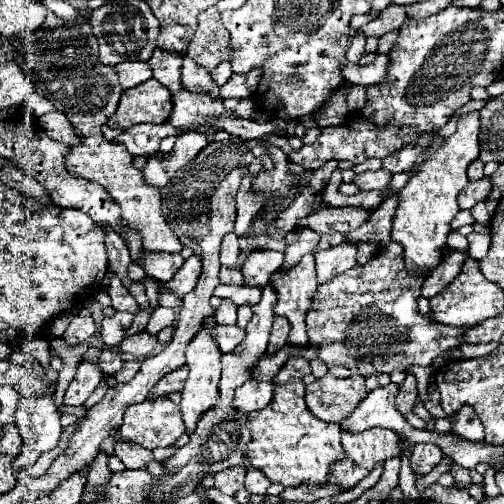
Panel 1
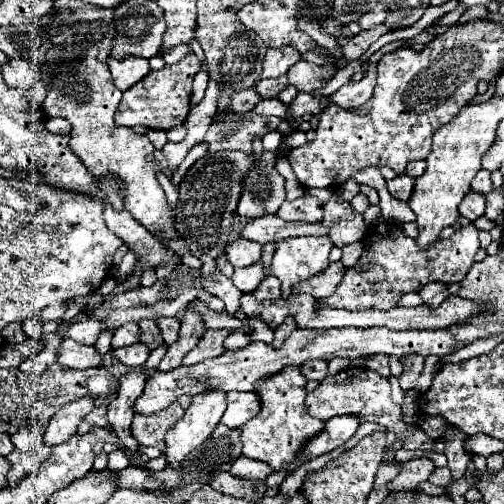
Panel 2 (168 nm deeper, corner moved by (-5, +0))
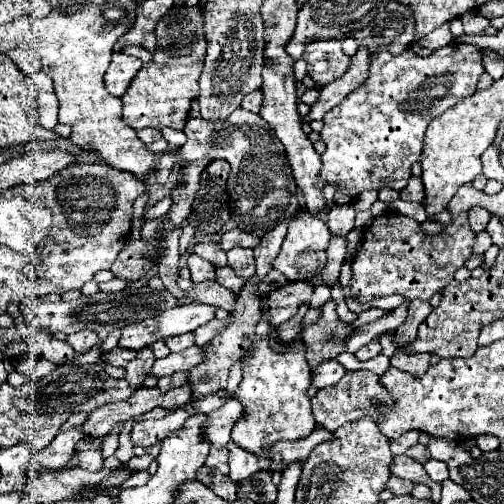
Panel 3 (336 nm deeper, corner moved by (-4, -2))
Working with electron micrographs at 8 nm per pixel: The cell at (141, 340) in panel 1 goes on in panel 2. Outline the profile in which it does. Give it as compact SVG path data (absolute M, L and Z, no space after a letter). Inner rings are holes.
M135 343L135 345L121 347L121 349L115 349L115 351L113 351L113 355L115 355L121 363L125 363L125 365L129 365L129 367L141 367L141 365L145 365L149 353L151 353L151 349L149 349L147 345L143 345L143 343Z

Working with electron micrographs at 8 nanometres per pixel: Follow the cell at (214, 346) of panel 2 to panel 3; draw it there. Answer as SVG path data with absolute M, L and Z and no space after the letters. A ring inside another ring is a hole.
M194 345L194 347L188 347L188 349L180 351L180 353L170 353L164 359L156 359L156 363L154 363L154 367L150 369L148 375L154 375L156 379L160 379L160 377L172 375L176 371L184 371L186 373L188 369L198 365L202 359L204 359L202 347Z

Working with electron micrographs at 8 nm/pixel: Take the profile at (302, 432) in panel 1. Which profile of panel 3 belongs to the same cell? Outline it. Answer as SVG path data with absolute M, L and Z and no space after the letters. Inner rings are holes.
M272 329L266 337L256 337L252 347L248 349L246 359L242 361L242 381L240 381L240 387L234 393L234 397L242 403L244 411L242 411L242 417L236 421L236 425L232 429L232 439L240 447L248 449L250 453L262 453L262 449L270 447L276 441L300 439L300 435L310 435L316 427L312 407L310 407L310 397L308 397L310 385L312 385L312 371L306 363L306 345L300 339L290 341L290 343L282 343L276 329ZM272 341L276 341L280 345L288 345L288 349L284 353L274 351Z

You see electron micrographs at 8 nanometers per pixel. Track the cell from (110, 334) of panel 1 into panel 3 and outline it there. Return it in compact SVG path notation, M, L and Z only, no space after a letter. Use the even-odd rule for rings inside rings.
M176 305L174 309L168 309L156 317L148 317L140 323L130 323L122 329L122 337L118 341L118 347L124 349L142 349L146 345L152 345L158 339L182 335L196 331L200 325L214 319L216 307L212 305Z

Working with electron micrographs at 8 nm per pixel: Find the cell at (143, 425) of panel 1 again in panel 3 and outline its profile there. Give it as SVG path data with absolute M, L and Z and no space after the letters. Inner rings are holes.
M178 409L172 415L166 415L162 419L138 421L132 429L132 443L138 447L144 447L144 449L152 447L154 443L166 439L172 431L180 429L186 419L188 419L188 413L184 409Z

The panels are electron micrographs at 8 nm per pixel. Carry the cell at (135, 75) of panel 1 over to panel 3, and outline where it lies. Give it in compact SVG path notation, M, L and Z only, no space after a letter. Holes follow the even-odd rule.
M114 53L112 63L104 75L104 83L106 83L108 93L114 97L120 97L128 89L130 81L134 79L134 75L138 73L140 67L142 67L140 59L126 55L126 53Z

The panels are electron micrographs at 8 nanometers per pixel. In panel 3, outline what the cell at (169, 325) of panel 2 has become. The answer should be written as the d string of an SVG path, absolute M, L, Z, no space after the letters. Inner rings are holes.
M194 333L170 337L170 339L166 339L166 345L170 347L170 351L184 351L184 349L188 349L188 347L194 345Z

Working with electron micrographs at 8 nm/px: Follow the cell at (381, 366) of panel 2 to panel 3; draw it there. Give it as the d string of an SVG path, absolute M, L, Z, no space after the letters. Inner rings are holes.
M374 339L374 341L370 341L368 345L364 345L362 349L358 349L354 355L356 355L360 361L366 361L366 359L372 359L372 357L376 357L376 355L380 355L380 353L382 353L380 341Z

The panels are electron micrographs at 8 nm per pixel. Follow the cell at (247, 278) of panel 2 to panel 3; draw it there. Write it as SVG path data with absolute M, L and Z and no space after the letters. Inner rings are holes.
M228 265L226 267L216 267L216 281L222 287L230 289L230 291L236 291L236 289L240 289L244 285L244 281L240 281L240 277L236 277L232 273L232 269L228 269Z

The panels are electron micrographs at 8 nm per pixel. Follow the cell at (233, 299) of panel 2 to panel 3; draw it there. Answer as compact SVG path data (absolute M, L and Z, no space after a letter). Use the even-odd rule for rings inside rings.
M190 253L188 255L188 261L186 261L190 273L192 273L192 281L194 283L200 283L200 281L214 281L216 275L214 275L214 265L202 257L198 257L196 253Z

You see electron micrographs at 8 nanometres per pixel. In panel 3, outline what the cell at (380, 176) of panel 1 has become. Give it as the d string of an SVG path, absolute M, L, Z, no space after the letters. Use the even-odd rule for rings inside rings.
M410 177L408 187L404 189L404 201L424 201L424 183L420 177Z

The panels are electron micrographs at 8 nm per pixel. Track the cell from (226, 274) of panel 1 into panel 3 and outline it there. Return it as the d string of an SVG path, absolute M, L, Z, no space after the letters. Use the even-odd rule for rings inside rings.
M200 241L194 245L194 253L214 263L214 265L226 265L226 253L218 249L218 243L214 241Z

